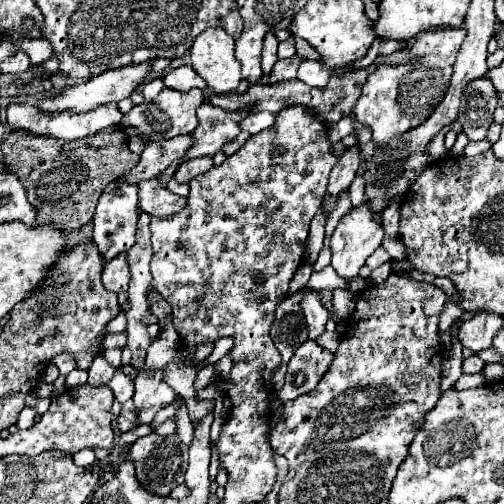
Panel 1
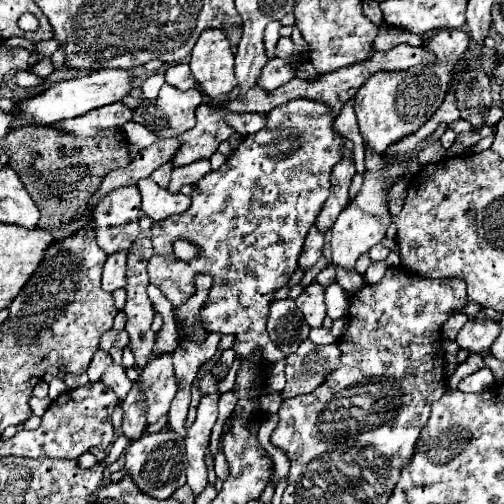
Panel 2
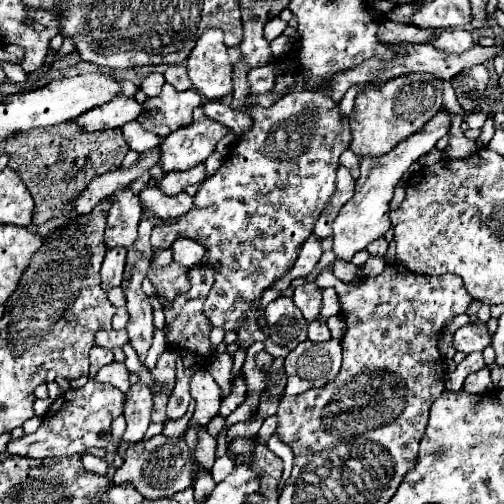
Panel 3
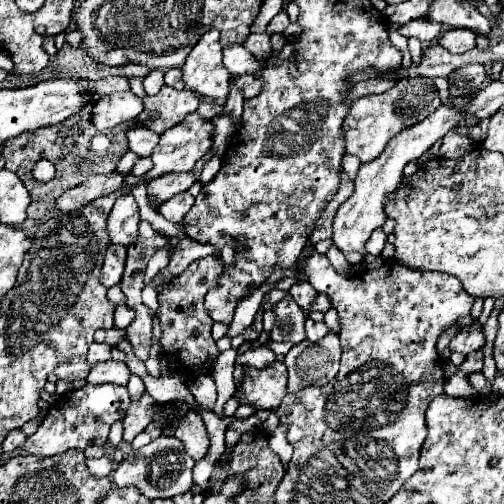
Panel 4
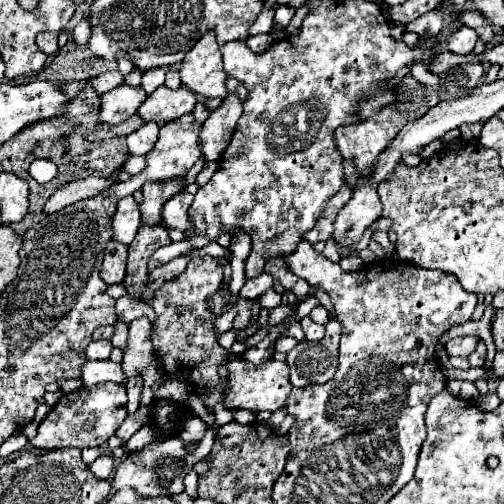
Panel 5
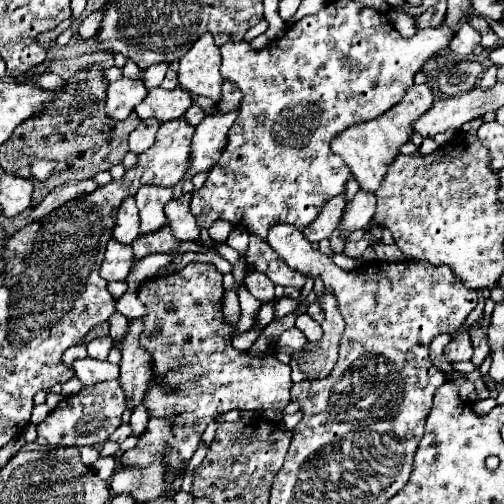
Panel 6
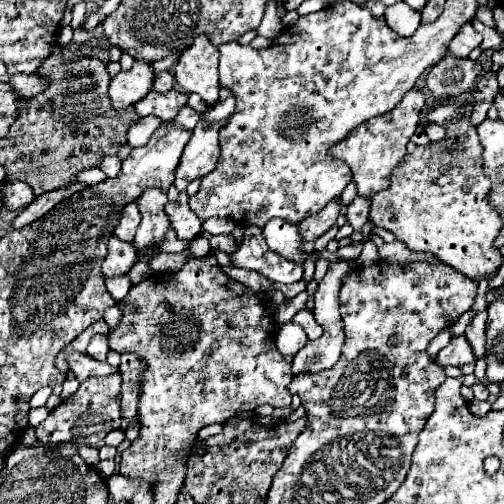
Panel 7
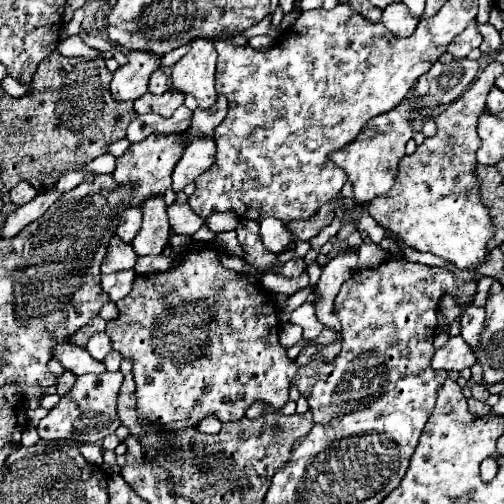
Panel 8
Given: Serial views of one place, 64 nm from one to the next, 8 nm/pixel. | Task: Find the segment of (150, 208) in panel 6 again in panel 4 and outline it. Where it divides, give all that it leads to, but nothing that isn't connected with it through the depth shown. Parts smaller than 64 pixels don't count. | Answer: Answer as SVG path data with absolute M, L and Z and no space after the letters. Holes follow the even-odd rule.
M180 172L180 174L168 174L168 176L158 176L156 180L148 182L148 196L150 196L150 206L156 208L156 202L164 202L172 196L176 196L178 192L184 192L186 188L190 188L196 182L196 174L194 172Z

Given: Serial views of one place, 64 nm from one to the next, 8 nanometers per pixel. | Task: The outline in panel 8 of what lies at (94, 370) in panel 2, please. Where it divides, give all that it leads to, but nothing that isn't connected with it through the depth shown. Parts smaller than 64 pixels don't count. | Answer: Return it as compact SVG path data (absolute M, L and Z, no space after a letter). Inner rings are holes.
M98 332L98 334L94 334L94 336L90 338L86 350L88 350L96 360L102 362L102 360L106 358L106 354L112 350L112 344L110 344L106 332Z

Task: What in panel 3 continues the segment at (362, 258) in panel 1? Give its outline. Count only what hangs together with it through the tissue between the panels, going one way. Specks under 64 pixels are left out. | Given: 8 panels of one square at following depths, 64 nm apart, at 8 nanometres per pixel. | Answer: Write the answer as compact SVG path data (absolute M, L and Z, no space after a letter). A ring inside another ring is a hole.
M438 112L422 130L412 134L410 138L402 140L392 152L384 156L370 156L368 160L362 160L360 164L360 178L356 182L356 192L354 196L342 206L340 214L334 220L334 230L332 230L332 240L334 240L334 254L338 260L350 262L356 252L364 250L370 242L382 238L388 228L390 228L390 200L394 194L394 186L402 178L402 174L424 154L428 154L436 142L450 130L450 116L446 112Z

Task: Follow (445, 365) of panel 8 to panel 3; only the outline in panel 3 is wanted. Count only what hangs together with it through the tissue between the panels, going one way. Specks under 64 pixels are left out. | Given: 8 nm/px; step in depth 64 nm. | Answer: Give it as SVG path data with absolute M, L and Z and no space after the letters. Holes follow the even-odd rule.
M470 322L456 330L454 334L454 348L470 354L470 352L482 352L492 342L488 326L482 322Z

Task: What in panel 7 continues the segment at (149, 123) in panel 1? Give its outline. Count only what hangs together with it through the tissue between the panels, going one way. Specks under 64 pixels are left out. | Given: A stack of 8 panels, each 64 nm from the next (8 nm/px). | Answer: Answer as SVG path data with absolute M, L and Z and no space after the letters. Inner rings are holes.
M150 90L134 108L138 116L158 116L164 122L172 122L182 106L186 106L188 94L180 90L170 90L166 94L160 94L156 90Z

